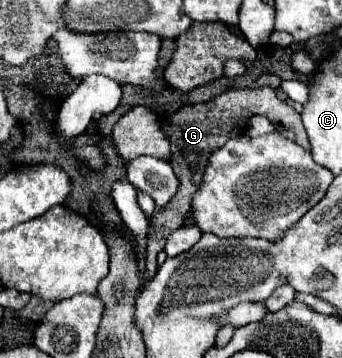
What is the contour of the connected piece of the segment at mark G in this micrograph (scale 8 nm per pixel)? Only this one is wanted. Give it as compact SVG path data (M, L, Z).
M261 87L257 89L233 89L227 91L219 97L215 97L209 103L199 103L199 105L187 105L183 109L179 109L171 119L169 119L169 127L165 125L165 133L169 135L171 141L171 165L173 171L177 171L179 179L181 179L181 187L177 191L177 195L171 199L169 207L161 209L153 219L155 219L155 227L161 227L163 237L169 237L169 233L173 233L175 229L179 229L185 219L191 213L191 201L195 191L199 189L199 183L203 179L205 167L209 163L209 157L215 149L219 149L229 135L243 135L249 129L249 119L253 115L263 115L267 117L271 123L279 123L279 127L287 127L287 129L295 129L295 141L309 149L309 141L307 141L307 133L305 127L301 123L299 113L289 107L285 101L281 101L277 97L277 93L271 87Z

